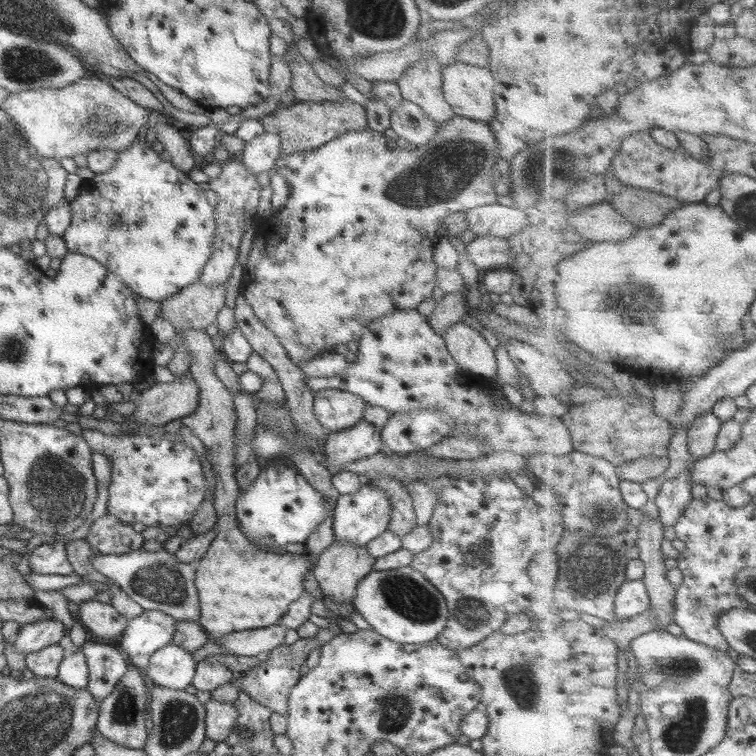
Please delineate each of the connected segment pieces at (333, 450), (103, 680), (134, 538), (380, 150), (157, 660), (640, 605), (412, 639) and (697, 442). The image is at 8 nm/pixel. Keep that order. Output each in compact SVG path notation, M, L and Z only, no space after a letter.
M362 419L352 427L338 432L330 431L322 454L329 461L328 469L334 473L343 470L343 466L349 462L378 454L381 445L380 430Z
M89 638L82 646L82 653L89 668L89 681L85 688L100 703L126 674L130 660L108 641L101 644Z
M108 514L90 525L90 531L84 539L102 554L128 554L140 549L146 542L142 533L136 532L132 525Z
M455 115L441 125L438 135L427 145L417 146L414 151L405 148L390 149L385 135L368 127L366 130L352 131L314 150L303 150L289 155L283 154L275 164L276 173L280 174L290 185L290 196L286 204L276 212L265 216L255 216L254 240L248 254L248 262L244 270L245 279L241 295L252 307L258 320L269 328L287 350L294 365L300 367L322 352L331 352L337 346L346 346L348 342L360 340L367 326L377 318L397 310L416 309L420 302L430 300L432 290L437 286L437 262L433 259L434 245L438 240L437 228L444 226L444 218L453 212L467 212L467 210L491 205L497 202L497 192L494 191L492 177L495 162L499 156L499 143L495 139L493 130L487 122Z
M172 642L150 655L144 672L152 678L155 685L172 690L185 690L193 681L196 667L193 654Z
M645 579L627 580L617 594L616 620L628 620L648 614L653 608L653 598Z
M410 565L392 570L373 570L367 574L357 584L351 605L362 614L372 630L398 644L422 645L424 642L434 640L445 629L446 620L449 617L449 608L442 593L431 582L428 582L421 572L414 570Z
M712 412L700 416L689 430L689 451L696 459L704 459L715 454L724 422Z

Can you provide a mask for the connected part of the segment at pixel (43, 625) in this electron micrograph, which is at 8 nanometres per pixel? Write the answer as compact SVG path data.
M43 618L40 622L22 626L13 638L13 644L22 655L28 655L60 642L63 636L66 636L63 622Z

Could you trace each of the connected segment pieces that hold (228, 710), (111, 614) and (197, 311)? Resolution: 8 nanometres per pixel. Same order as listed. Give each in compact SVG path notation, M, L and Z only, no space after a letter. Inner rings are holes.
M210 699L204 704L206 716L205 735L214 742L222 742L228 734L237 729L238 711L234 704Z
M97 599L79 604L79 620L89 635L110 640L120 636L127 625L127 618L109 603Z
M198 280L161 301L159 317L167 320L177 332L187 328L205 329L216 322L218 311L225 305L226 289L227 282L206 286Z

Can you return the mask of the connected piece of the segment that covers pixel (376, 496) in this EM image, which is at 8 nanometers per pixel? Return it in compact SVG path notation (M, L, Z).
M363 483L359 490L337 498L333 510L332 528L336 541L348 541L366 546L370 541L386 532L390 523L389 494L376 485Z

